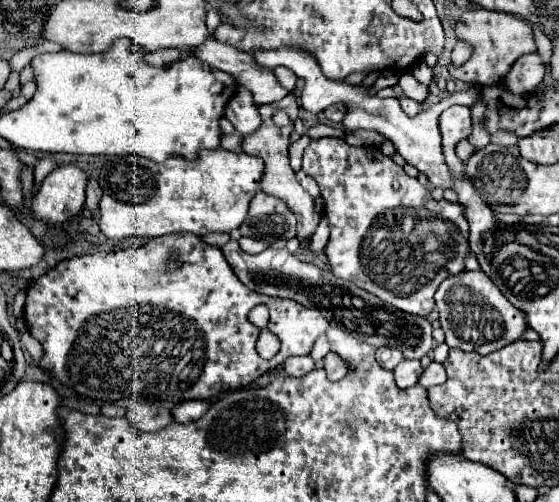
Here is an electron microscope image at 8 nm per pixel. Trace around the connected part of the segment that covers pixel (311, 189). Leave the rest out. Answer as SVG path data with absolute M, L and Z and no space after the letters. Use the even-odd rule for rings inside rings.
M296 171L296 179L298 179L298 183L312 195L312 199L316 199L316 197L320 195L318 185L316 185L316 181L314 181L310 175L306 175L304 171Z

